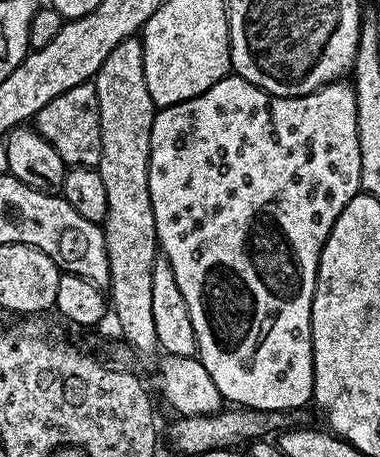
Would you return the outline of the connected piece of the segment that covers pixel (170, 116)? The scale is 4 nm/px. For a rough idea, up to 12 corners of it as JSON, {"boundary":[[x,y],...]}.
{"boundary":[[357,101],[156,110],[158,250],[228,404],[315,394]]}

